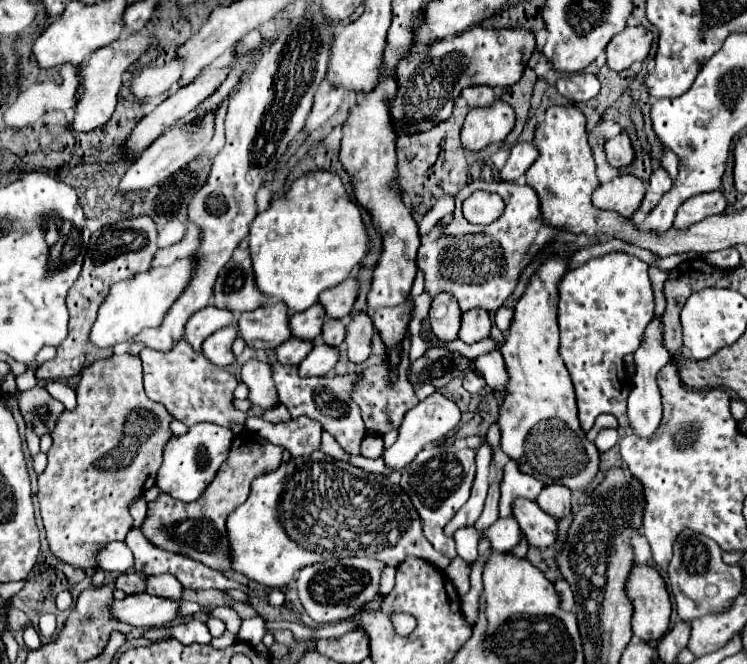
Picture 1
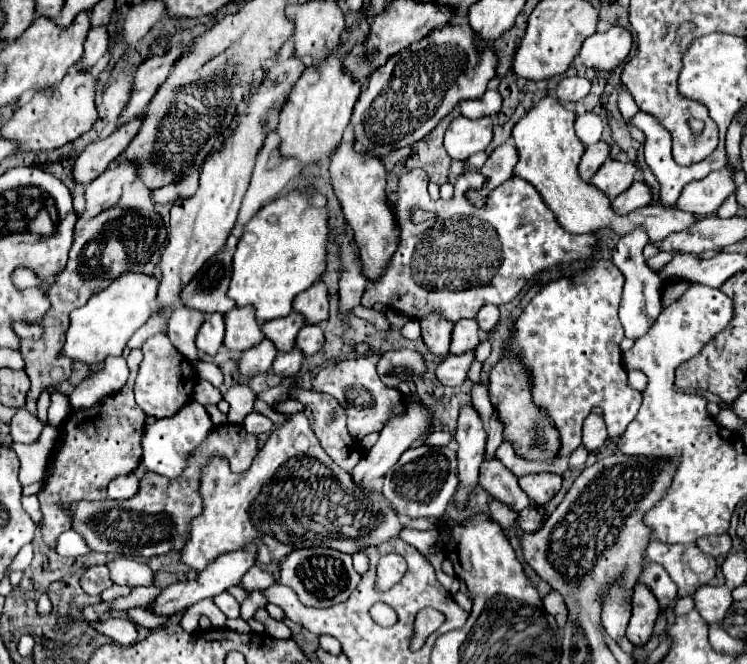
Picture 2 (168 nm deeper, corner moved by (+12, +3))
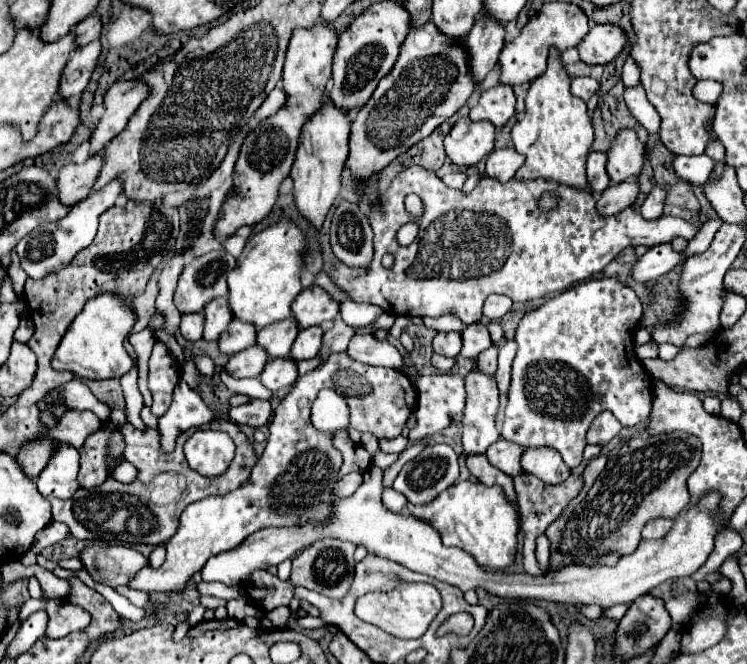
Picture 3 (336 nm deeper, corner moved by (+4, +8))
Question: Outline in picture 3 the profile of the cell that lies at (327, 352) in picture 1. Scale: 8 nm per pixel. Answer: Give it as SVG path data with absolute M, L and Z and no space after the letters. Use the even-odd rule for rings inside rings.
M272 358L264 372L260 374L260 380L266 388L276 392L282 386L292 386L298 378L298 366L294 358Z

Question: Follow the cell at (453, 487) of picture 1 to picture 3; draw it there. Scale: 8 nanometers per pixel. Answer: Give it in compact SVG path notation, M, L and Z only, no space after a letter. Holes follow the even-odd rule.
M432 444L426 446L414 460L404 464L392 486L396 492L404 494L410 504L430 504L440 492L450 488L458 480L458 476L458 454L454 452L454 448L448 444Z

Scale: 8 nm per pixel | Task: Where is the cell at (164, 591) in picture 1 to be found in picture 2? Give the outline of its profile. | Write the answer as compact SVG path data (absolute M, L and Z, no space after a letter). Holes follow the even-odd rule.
M126 555L112 559L106 563L110 569L110 579L118 585L128 585L128 587L138 587L138 585L152 585L154 573L148 565L138 563L133 557Z

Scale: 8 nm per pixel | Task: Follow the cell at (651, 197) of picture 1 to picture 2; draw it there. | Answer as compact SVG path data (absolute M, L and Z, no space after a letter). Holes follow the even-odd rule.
M634 181L628 191L620 193L614 201L612 201L612 209L618 213L618 215L628 215L628 211L636 211L640 207L646 207L652 199L652 191L646 183L642 181Z

